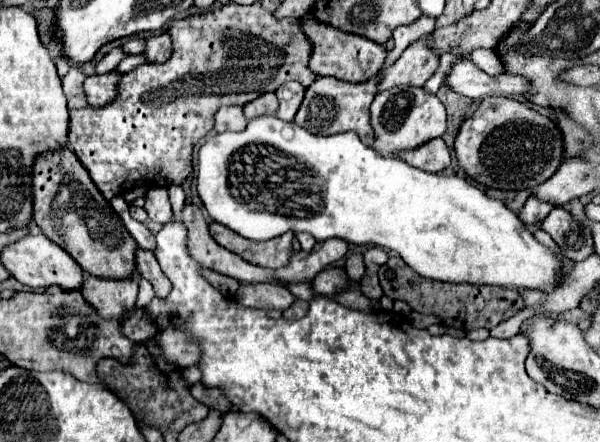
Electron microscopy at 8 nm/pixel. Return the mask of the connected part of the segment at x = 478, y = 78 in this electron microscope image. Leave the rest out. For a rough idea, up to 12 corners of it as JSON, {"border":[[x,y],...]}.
{"border":[[460,57],[444,81],[456,93],[482,99],[520,95],[528,81],[490,77]]}

